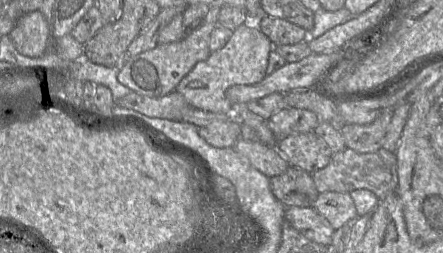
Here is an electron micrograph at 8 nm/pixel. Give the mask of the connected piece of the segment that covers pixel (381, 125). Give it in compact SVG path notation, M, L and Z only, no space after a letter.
M394 109L383 110L371 124L346 123L339 127L346 147L358 153L371 153L382 148L383 139L391 122L393 111Z

